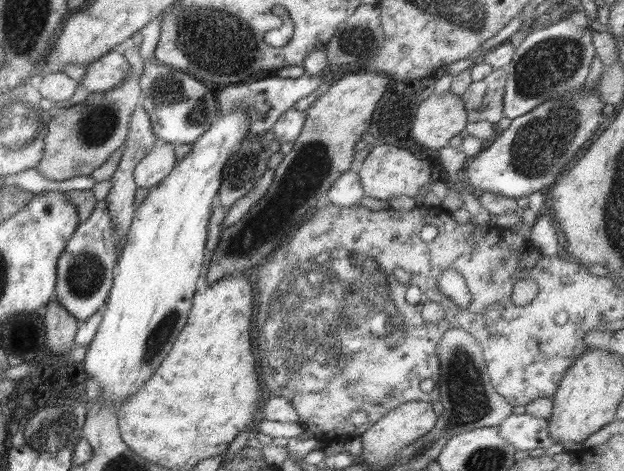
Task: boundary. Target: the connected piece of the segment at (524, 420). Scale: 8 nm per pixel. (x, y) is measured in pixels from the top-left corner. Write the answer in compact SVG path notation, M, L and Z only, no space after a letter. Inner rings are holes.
M526 412L520 414L508 414L496 427L498 434L515 451L530 451L536 447L546 449L554 441L549 439L547 431L548 421L538 417L532 417Z

